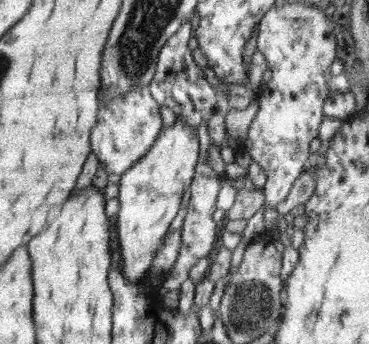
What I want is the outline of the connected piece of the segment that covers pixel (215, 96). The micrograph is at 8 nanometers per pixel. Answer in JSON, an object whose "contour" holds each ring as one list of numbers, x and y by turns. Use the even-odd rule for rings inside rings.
{"contour":[[190,18,161,47,157,58,155,77,148,89,150,95,158,101,160,106,166,105,177,116,181,116,186,124,196,130,202,121,207,122,215,112,221,111,223,115,227,115,231,109,245,110,248,105,256,101,256,95,251,89,237,84,228,85,228,92,213,88,207,82,203,70,193,60,192,51,188,45,189,40,193,37,191,32]]}

